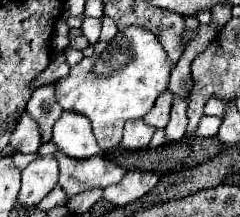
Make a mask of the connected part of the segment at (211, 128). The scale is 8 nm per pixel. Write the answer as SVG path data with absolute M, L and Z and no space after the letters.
M204 115L198 123L198 129L196 129L196 135L198 137L216 137L218 133L218 127L220 127L220 117L208 117Z

